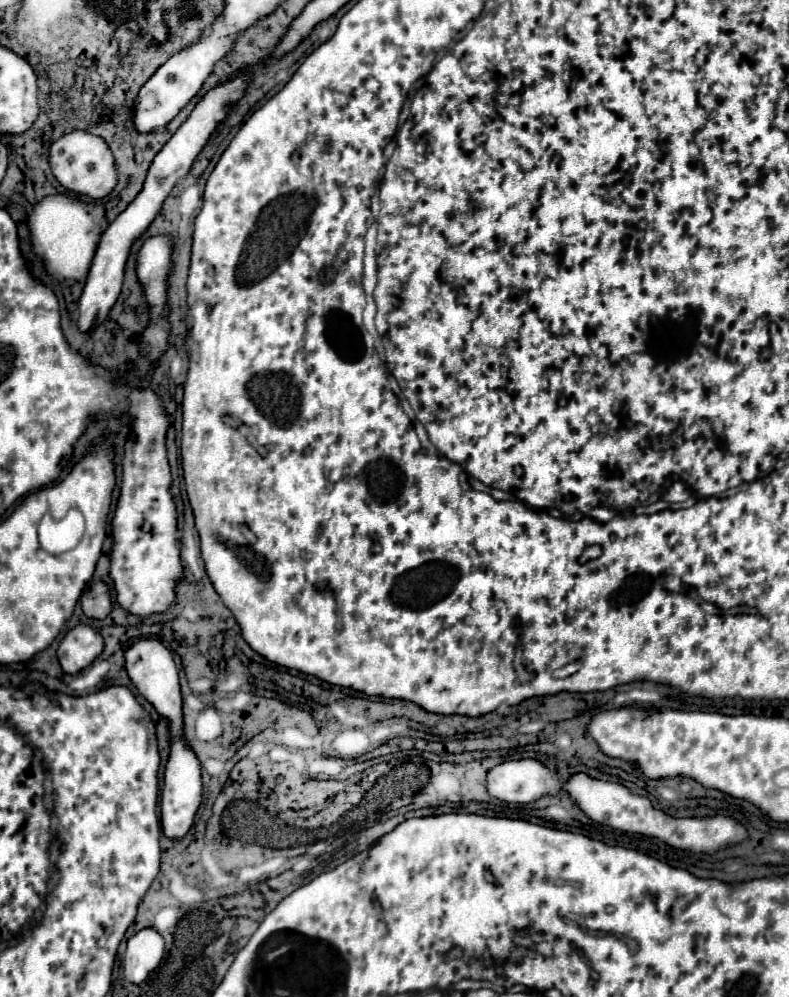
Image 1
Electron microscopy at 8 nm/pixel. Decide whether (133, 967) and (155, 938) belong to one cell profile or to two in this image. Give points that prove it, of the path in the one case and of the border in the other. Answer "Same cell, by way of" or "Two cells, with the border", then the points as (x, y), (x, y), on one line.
Same cell, by way of (139, 952)

